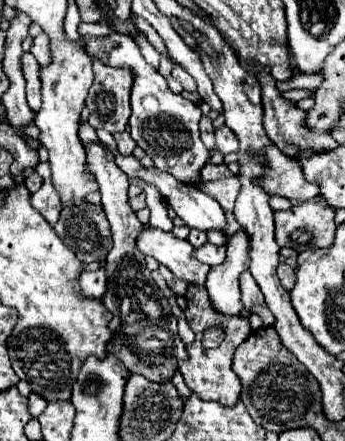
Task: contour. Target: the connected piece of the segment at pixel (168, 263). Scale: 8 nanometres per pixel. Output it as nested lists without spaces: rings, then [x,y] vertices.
[[[143,225],[143,233],[139,233],[137,237],[137,249],[143,255],[155,257],[175,277],[191,281],[195,285],[205,285],[209,265],[195,261],[195,249],[187,239],[177,239],[173,233],[165,233],[161,229],[153,229],[151,225]]]

